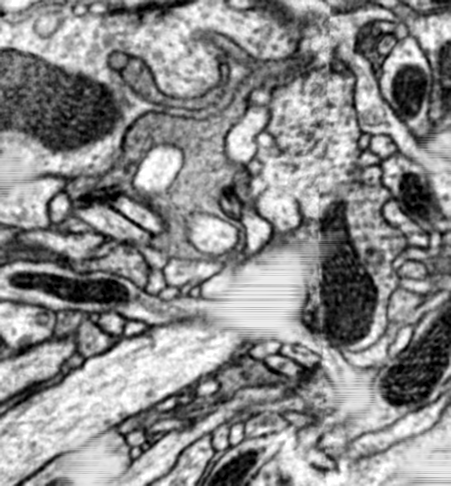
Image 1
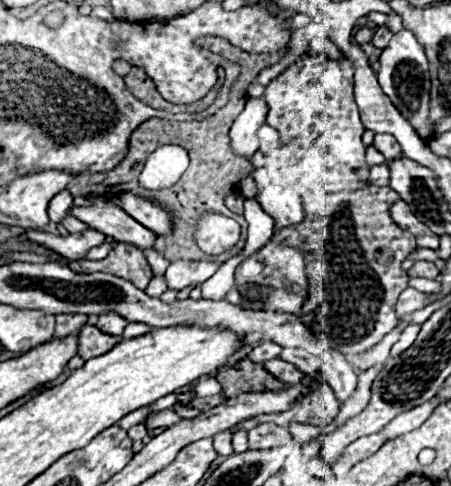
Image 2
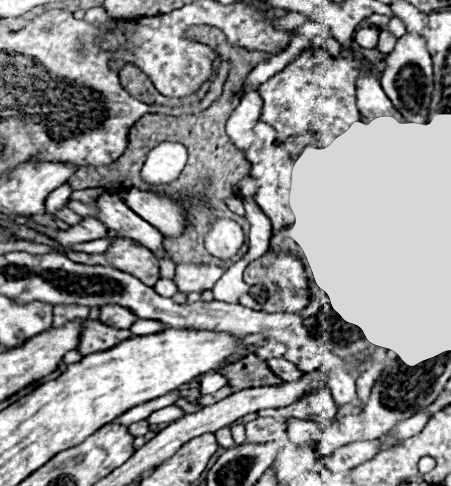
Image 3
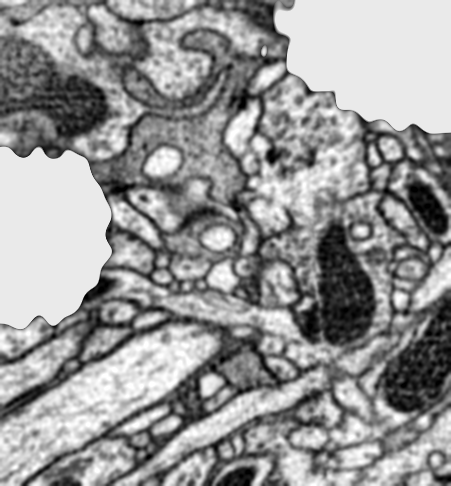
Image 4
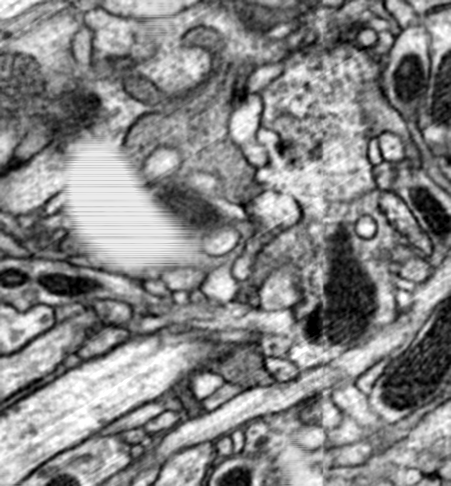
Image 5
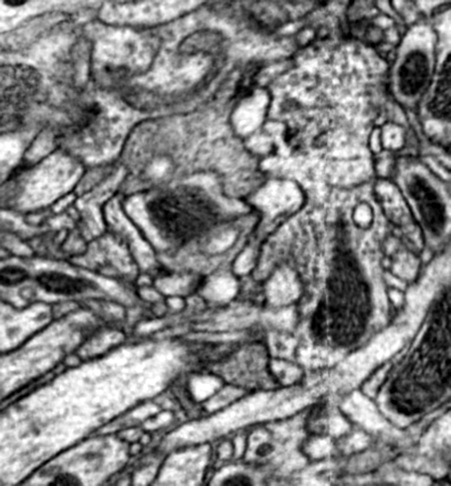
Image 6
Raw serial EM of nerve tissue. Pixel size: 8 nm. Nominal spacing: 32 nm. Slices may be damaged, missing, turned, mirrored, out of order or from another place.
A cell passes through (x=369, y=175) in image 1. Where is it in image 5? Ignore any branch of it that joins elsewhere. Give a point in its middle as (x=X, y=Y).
(x=383, y=173)

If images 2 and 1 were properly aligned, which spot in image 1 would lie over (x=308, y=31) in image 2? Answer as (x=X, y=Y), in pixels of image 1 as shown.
(x=315, y=43)

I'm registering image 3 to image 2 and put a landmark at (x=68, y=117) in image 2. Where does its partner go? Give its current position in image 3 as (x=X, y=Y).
(x=65, y=117)

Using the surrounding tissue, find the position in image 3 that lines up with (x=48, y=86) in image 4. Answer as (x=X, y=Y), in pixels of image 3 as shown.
(x=41, y=94)

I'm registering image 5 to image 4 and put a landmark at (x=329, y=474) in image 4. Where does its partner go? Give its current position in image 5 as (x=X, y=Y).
(x=325, y=472)

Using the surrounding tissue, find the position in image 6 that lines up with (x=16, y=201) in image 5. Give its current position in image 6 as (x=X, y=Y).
(x=26, y=201)

